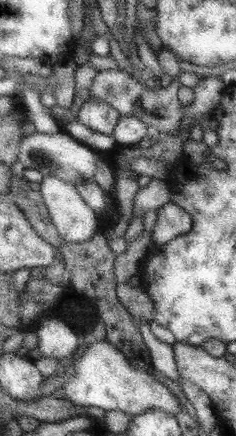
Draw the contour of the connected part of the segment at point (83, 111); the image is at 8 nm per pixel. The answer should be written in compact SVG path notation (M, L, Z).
M90 99L82 104L76 120L94 132L113 135L121 116L118 110L115 110L108 102Z

